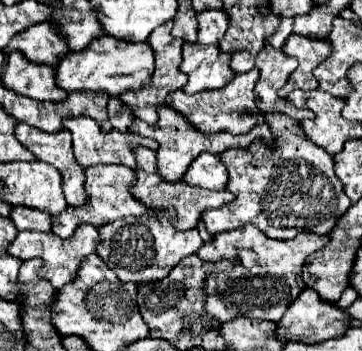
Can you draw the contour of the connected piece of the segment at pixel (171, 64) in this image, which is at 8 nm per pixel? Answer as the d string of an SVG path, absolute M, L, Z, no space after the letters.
M172 20L166 22L164 26L158 26L158 30L154 30L154 34L150 34L148 38L148 44L152 46L154 50L154 58L156 58L156 70L152 74L152 82L148 86L144 86L142 90L138 92L128 92L128 94L122 94L120 100L130 104L132 112L142 118L144 122L148 124L154 124L158 120L158 114L156 114L156 108L162 106L166 102L166 96L176 90L176 88L182 88L186 84L186 74L180 72L180 58L182 58L182 46L184 46L184 40L182 38L174 38L172 36Z

